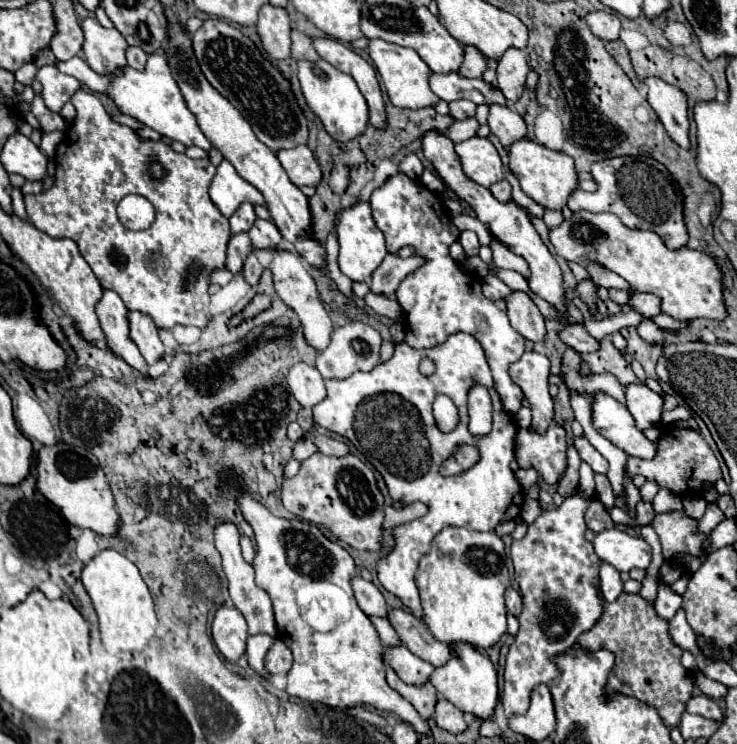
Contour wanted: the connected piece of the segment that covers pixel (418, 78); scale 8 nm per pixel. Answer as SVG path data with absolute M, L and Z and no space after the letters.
M372 39L368 45L368 53L386 85L386 93L388 93L392 105L404 107L404 109L420 109L420 107L436 105L440 101L440 99L436 99L436 95L432 95L432 89L428 87L428 75L432 75L432 69L420 59L420 55L416 51L382 41L382 39Z

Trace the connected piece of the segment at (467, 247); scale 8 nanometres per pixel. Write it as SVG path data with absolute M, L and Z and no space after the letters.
M462 231L460 243L462 243L462 247L464 247L464 251L466 251L468 255L478 255L478 251L480 251L480 241L478 241L478 235L476 235L474 231Z

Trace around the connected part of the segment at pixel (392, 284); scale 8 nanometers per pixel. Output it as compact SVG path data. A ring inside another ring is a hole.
M392 253L386 255L386 259L382 261L382 265L372 273L372 279L370 279L370 289L372 293L376 295L386 295L386 297L392 297L396 287L400 285L400 281L412 273L414 269L418 269L420 265L424 263L422 257L408 257L408 259L400 259Z

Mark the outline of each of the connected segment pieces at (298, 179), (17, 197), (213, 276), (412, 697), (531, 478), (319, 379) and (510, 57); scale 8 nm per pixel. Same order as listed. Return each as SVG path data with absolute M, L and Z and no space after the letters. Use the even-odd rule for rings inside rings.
M300 145L294 149L282 149L276 153L276 157L296 187L302 187L302 185L316 187L320 183L322 179L320 163L306 145Z
M16 187L16 189L12 191L12 207L14 207L14 213L16 213L18 217L22 217L22 219L28 217L28 215L26 215L26 209L24 209L24 195L22 195L20 187Z
M214 269L210 273L210 283L216 283L216 285L226 285L232 281L232 273L228 269Z
M392 667L386 669L386 681L392 689L396 689L406 701L410 701L416 711L422 715L422 719L430 719L432 711L436 707L436 699L438 699L438 691L432 685L424 685L424 687L414 687L414 685L406 685L400 681L400 677L396 675L396 671L392 671Z
M518 469L516 471L516 479L522 485L522 489L528 491L530 487L534 487L538 483L538 473L534 469Z
M296 363L290 367L286 379L288 379L290 393L298 399L302 407L314 407L326 395L324 377L320 375L320 371L316 371L314 365Z
M508 49L498 61L498 87L506 95L508 103L516 103L524 91L526 75L530 67L522 49Z

